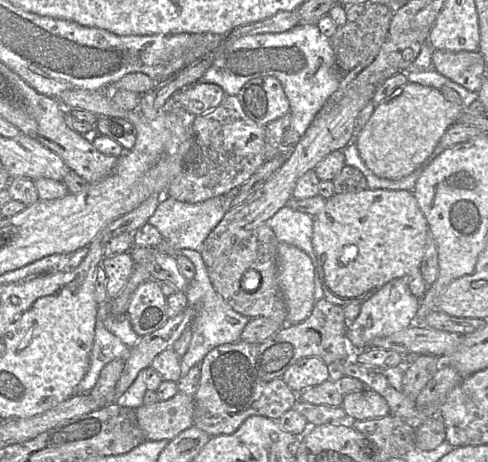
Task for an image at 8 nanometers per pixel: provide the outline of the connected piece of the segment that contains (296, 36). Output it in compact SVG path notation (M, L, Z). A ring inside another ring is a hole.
M298 24L286 32L249 35L249 36L244 36L239 39L236 39L235 41L225 44L225 46L223 47L223 50L219 52L219 55L215 58L212 65L207 69L207 71L199 79L199 82L217 84L223 89L223 91L225 92L227 96L236 96L239 93L240 89L251 79L262 77L262 76L274 76L280 81L284 89L284 92L288 98L288 101L290 104L290 113L292 116L292 129L294 129L299 134L299 136L303 136L306 130L309 128L310 124L312 123L318 111L324 105L325 101L337 90L341 79L344 77L344 73L347 73L347 72L343 72L338 67L330 39L320 32L317 25L316 24Z

